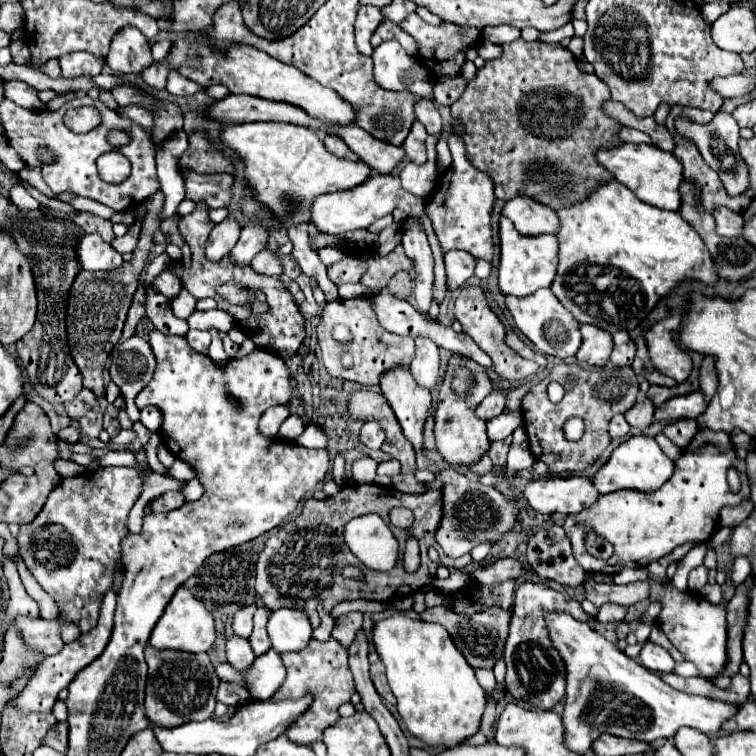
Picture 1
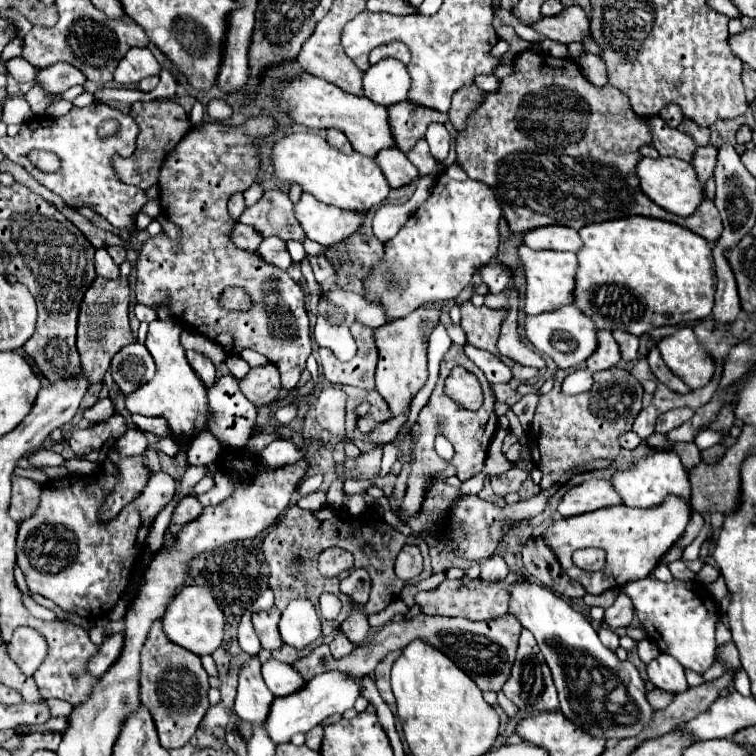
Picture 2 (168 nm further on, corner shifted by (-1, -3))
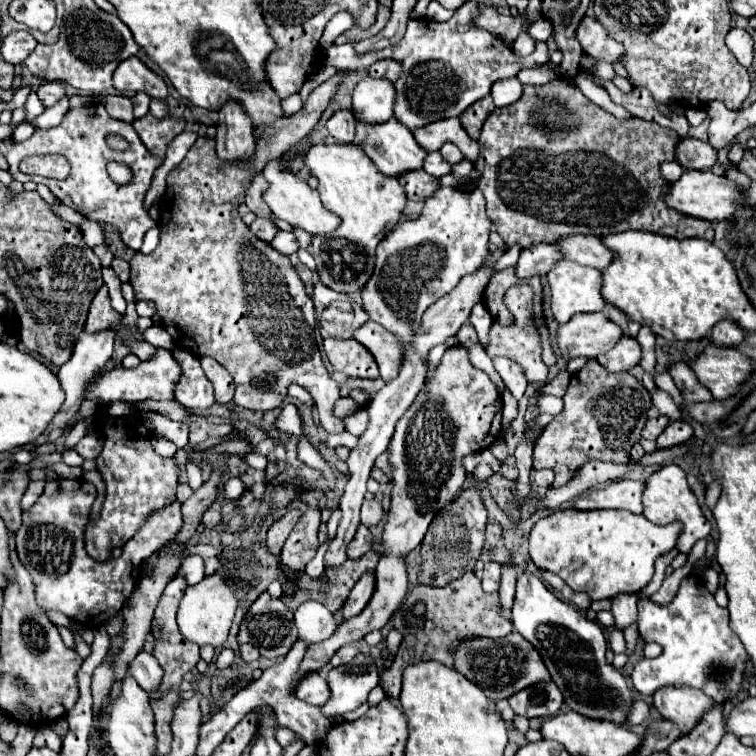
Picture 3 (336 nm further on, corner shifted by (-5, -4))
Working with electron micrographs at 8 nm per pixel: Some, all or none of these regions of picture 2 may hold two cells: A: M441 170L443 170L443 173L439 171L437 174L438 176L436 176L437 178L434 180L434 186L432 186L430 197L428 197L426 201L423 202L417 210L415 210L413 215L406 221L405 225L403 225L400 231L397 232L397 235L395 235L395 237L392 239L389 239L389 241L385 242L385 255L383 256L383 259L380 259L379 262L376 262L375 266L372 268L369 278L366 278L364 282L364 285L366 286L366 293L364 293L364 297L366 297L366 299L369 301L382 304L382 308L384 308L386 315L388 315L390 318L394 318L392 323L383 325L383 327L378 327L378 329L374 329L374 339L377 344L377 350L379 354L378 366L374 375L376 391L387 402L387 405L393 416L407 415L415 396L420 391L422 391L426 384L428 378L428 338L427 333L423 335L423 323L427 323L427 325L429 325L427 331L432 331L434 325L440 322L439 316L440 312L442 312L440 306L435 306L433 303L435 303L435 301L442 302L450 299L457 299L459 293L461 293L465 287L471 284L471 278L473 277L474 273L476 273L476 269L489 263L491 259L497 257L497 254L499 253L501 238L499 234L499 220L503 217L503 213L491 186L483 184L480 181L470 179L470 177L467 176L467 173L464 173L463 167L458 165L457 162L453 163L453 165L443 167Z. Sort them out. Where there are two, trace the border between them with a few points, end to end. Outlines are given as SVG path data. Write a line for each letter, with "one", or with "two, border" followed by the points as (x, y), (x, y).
A: two, border (432, 304), (426, 303), (421, 305), (394, 320)

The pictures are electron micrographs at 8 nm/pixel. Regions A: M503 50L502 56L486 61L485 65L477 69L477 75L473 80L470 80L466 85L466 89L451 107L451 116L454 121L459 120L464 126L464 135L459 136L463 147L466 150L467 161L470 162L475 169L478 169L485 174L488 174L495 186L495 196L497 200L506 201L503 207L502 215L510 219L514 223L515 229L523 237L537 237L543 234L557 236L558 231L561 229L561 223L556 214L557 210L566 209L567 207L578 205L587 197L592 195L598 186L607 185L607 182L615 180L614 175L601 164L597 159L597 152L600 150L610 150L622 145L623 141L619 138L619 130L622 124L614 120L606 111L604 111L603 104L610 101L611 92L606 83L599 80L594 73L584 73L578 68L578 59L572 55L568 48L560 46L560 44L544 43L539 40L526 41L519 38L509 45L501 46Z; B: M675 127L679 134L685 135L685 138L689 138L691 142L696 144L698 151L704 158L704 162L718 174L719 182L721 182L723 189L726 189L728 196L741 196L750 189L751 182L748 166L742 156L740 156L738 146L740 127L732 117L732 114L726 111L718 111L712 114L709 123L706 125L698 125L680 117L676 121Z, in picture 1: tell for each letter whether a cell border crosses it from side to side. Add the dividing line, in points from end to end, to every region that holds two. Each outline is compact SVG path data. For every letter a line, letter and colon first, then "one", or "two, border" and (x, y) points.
A: two, border (506, 201), (518, 194), (522, 194), (555, 211)
B: one

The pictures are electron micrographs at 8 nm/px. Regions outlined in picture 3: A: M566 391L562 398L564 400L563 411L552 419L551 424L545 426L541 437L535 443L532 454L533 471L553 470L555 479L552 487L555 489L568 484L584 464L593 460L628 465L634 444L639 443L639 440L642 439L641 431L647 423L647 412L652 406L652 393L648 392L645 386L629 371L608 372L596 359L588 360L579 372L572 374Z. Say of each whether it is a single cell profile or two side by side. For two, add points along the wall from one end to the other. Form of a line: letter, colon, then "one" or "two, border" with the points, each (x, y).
A: one

